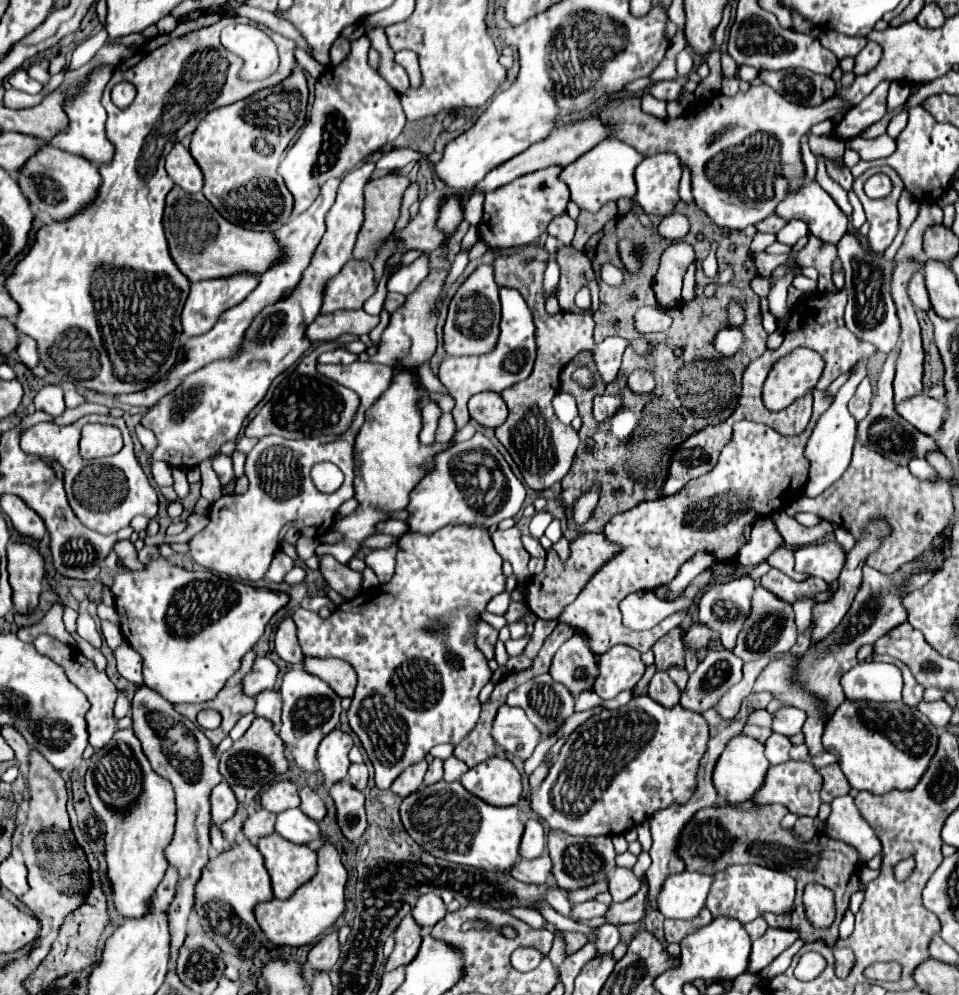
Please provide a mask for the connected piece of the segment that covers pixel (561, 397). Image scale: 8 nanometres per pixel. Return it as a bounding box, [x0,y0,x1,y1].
[552,392,578,424]

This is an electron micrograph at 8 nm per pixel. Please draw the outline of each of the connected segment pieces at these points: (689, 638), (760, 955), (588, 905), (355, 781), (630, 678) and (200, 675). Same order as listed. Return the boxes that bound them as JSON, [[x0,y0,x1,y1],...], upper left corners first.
[[686,622,718,672],[748,928,798,974],[570,900,606,920],[348,764,368,790],[593,644,646,700],[112,558,290,702]]

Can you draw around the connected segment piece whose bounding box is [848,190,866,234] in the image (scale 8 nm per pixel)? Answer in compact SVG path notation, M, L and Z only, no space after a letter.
M850 190L848 192L848 198L850 198L850 204L852 204L852 208L854 208L854 212L852 212L852 230L850 232L858 232L860 230L860 226L866 222L866 216L864 216L864 210L862 210L862 204L860 204L860 200L856 198L856 194Z

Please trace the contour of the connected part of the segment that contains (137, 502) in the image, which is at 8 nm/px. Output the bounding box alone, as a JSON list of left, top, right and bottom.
[20,414,158,534]

